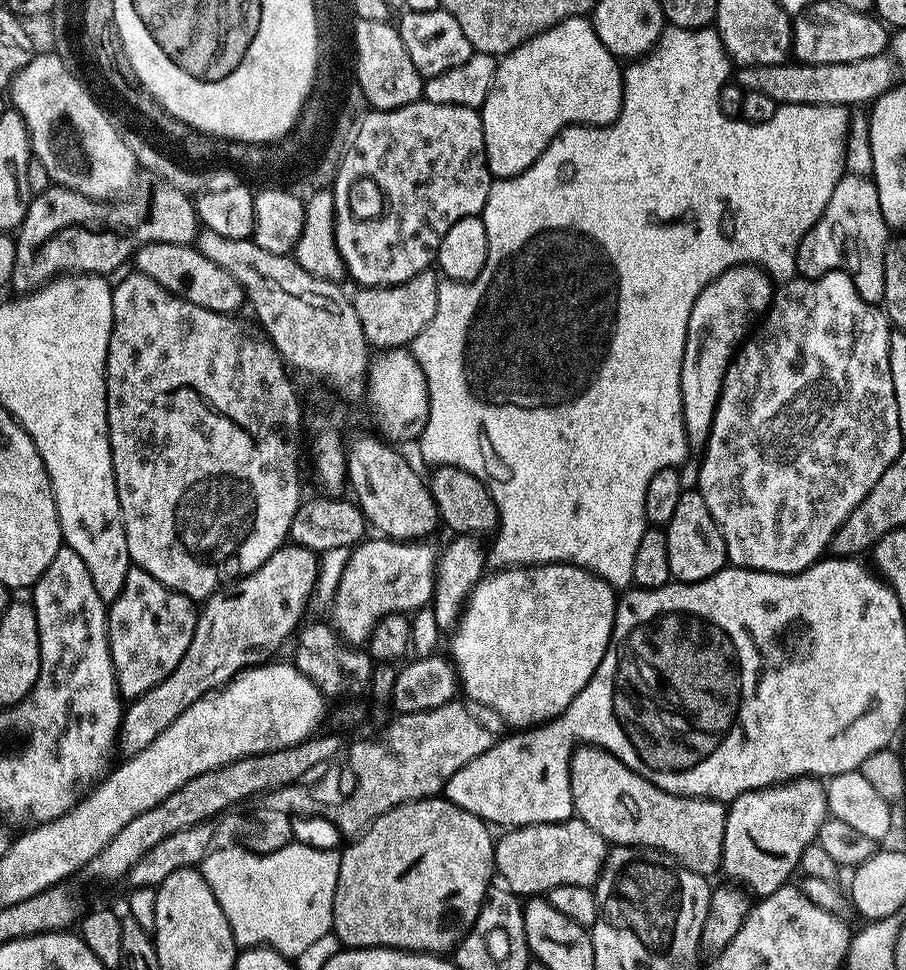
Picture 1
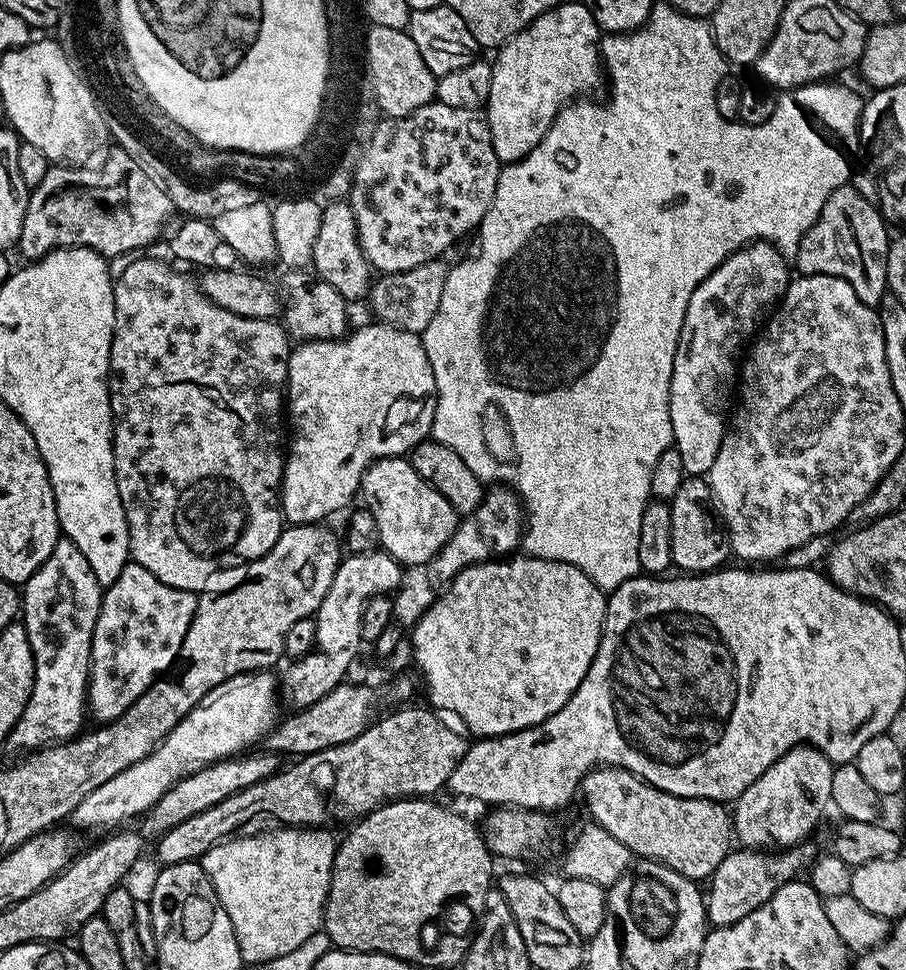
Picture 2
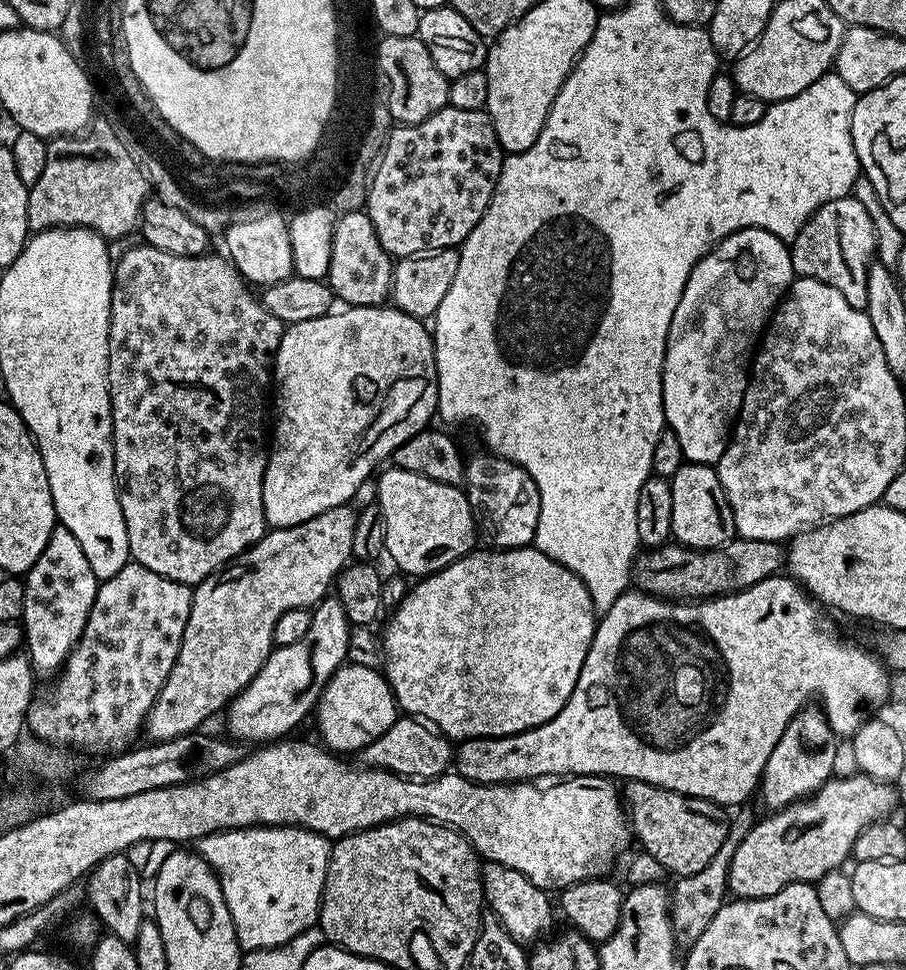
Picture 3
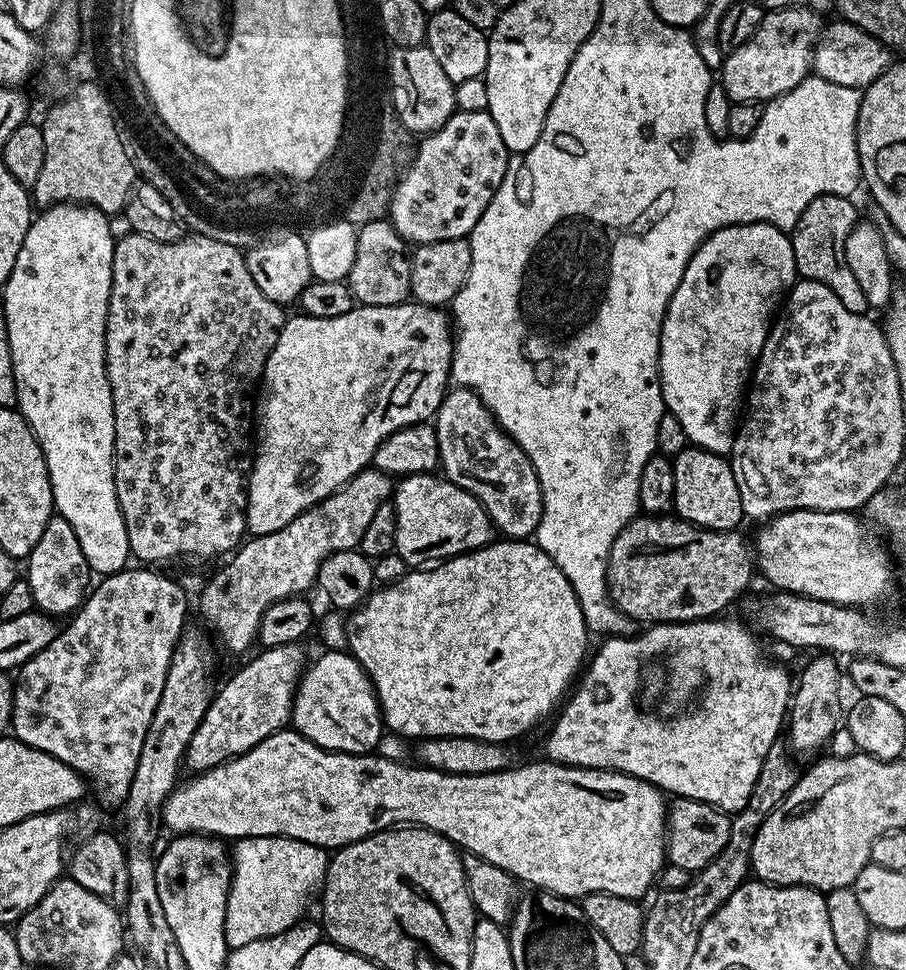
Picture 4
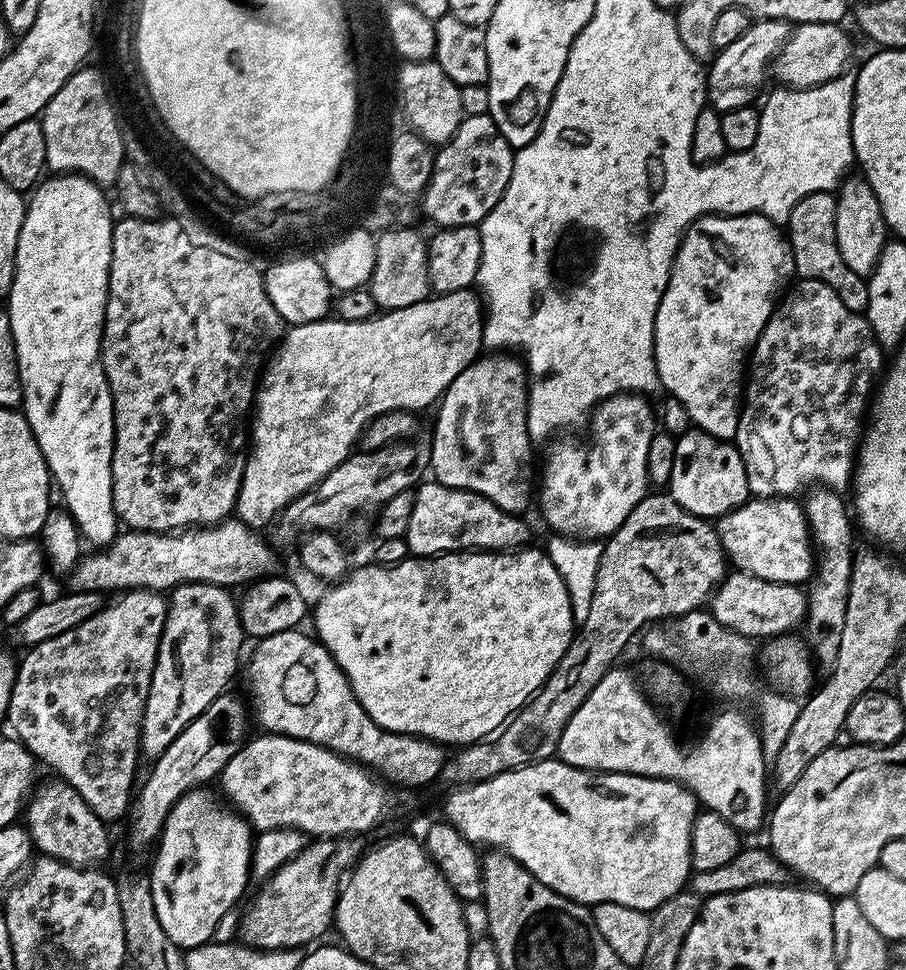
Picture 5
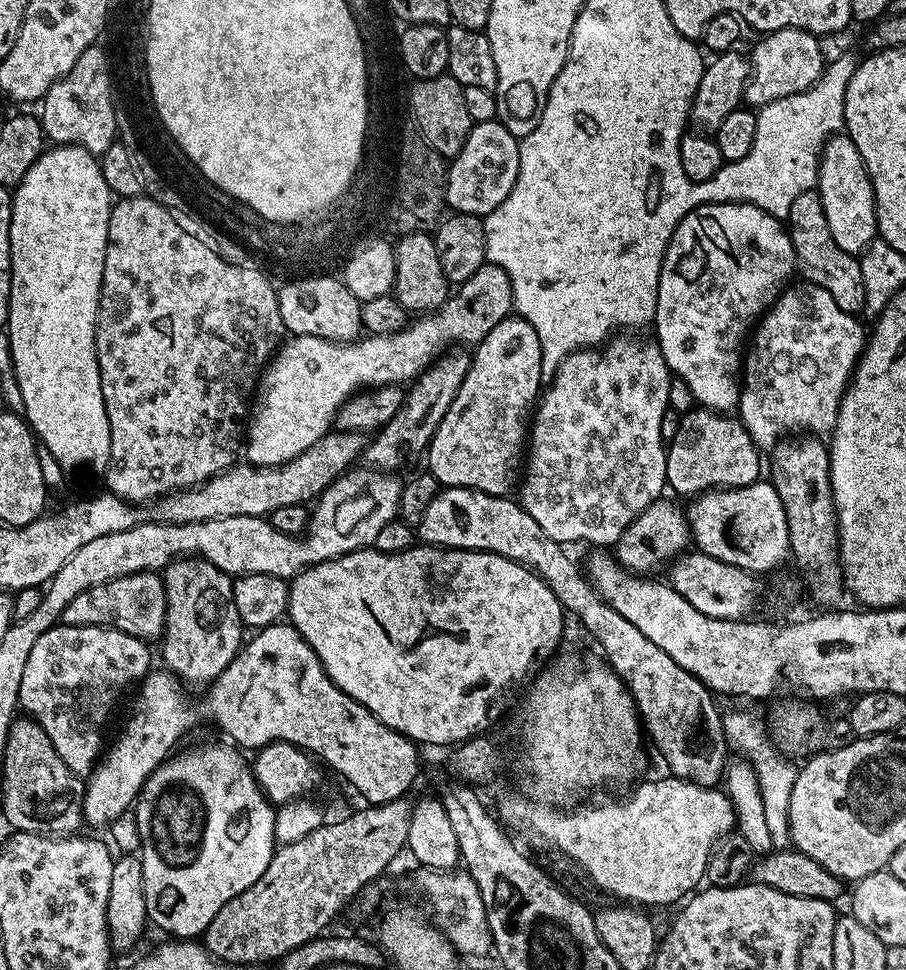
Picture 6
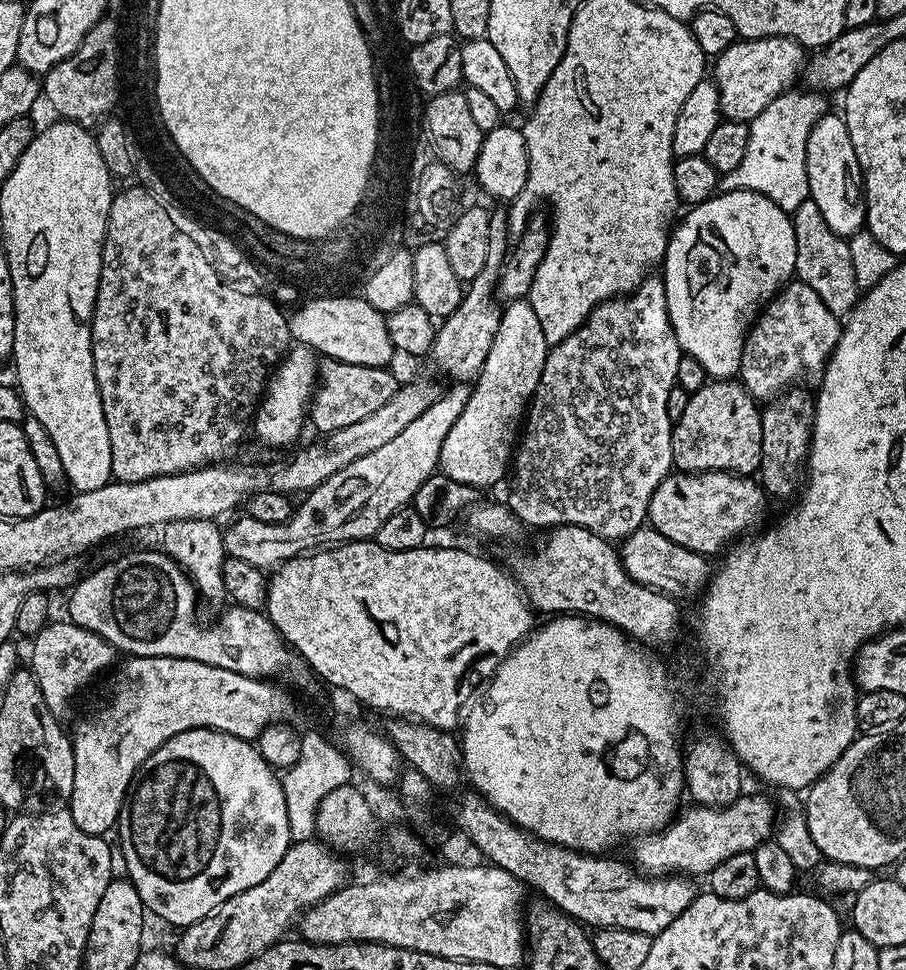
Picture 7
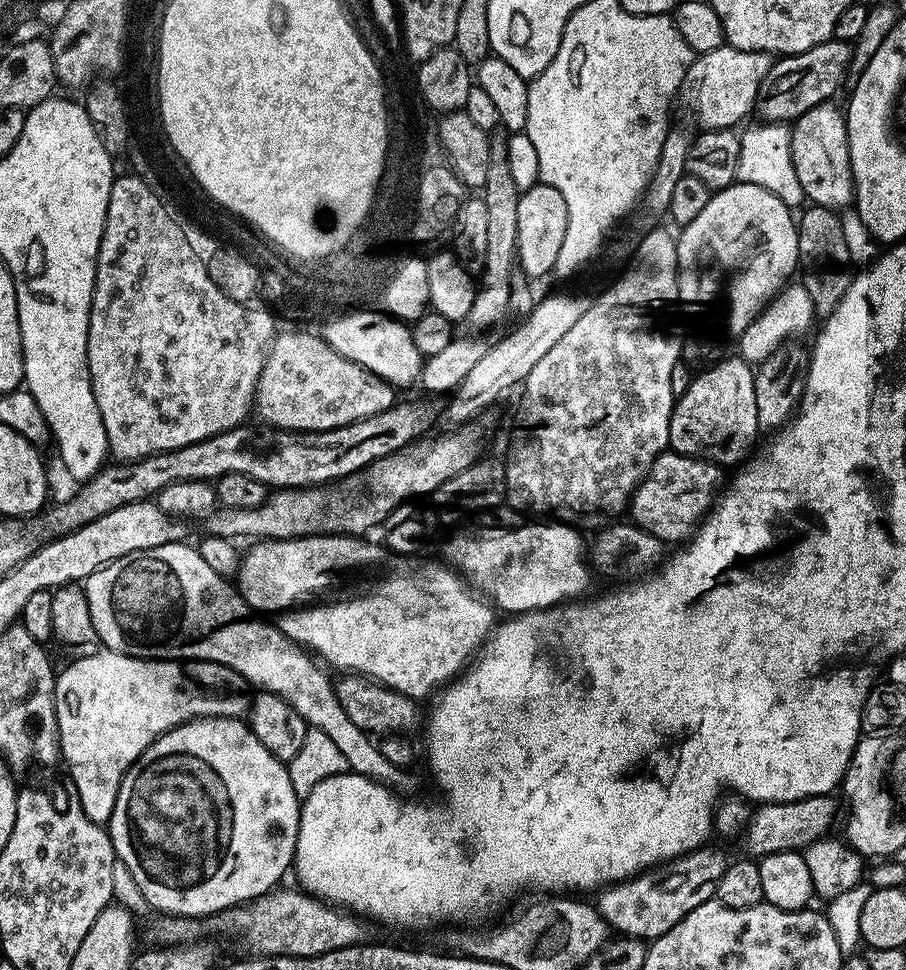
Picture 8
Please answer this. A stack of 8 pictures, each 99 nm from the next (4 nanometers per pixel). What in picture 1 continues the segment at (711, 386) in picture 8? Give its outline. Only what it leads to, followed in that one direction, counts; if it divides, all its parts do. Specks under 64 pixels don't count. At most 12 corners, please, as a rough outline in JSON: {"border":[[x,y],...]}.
{"border":[[698,490],[666,526],[672,580],[693,584],[728,564],[726,542]]}

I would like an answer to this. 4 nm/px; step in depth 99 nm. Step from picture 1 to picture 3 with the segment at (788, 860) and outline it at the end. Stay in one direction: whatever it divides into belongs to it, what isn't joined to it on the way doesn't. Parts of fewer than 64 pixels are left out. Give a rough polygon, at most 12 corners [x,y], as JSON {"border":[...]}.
{"border":[[819,706],[782,730],[758,796],[779,810],[833,779],[836,732]]}

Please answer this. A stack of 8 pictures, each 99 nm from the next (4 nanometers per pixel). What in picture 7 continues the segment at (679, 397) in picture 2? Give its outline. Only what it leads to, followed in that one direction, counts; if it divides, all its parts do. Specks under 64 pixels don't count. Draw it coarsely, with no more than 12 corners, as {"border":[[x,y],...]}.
{"border":[[741,188],[689,207],[662,261],[705,377],[793,279],[792,218]]}

